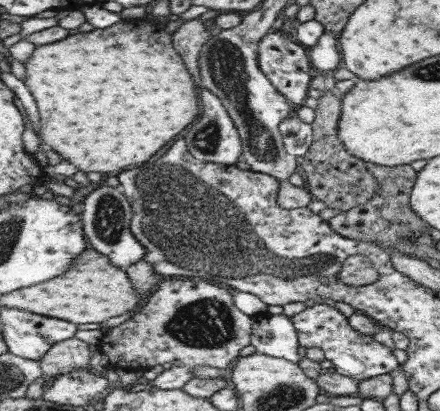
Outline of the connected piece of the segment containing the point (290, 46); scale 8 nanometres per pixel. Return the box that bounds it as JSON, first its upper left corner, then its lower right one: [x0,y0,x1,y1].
[259,32,313,109]

